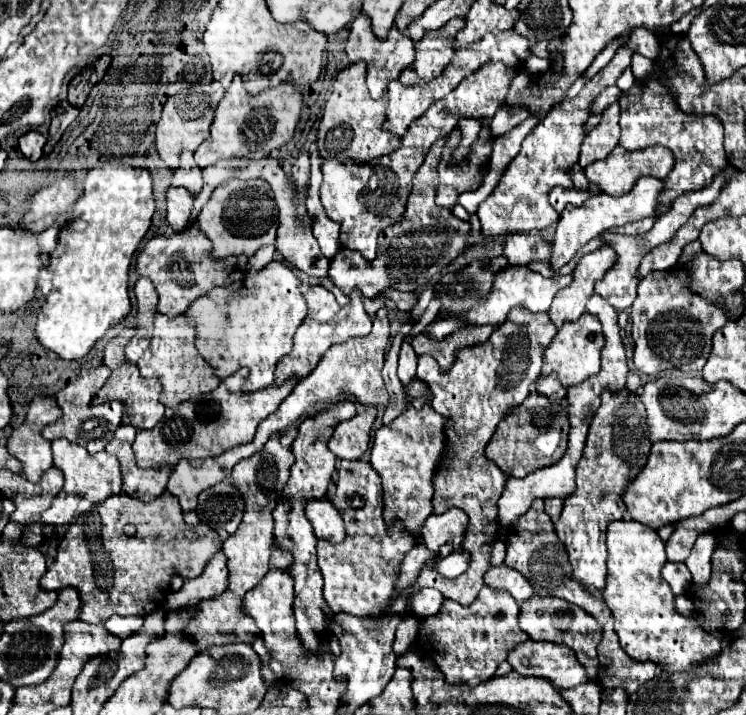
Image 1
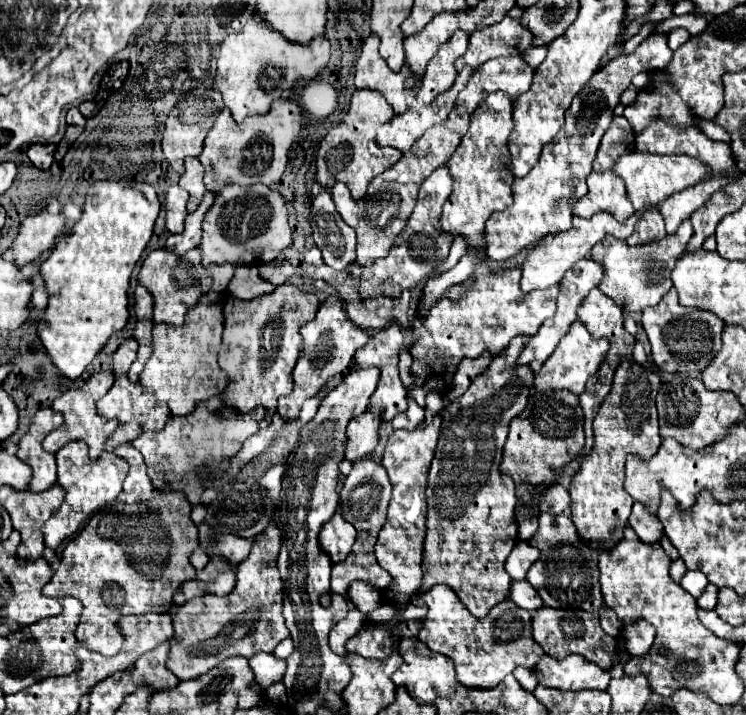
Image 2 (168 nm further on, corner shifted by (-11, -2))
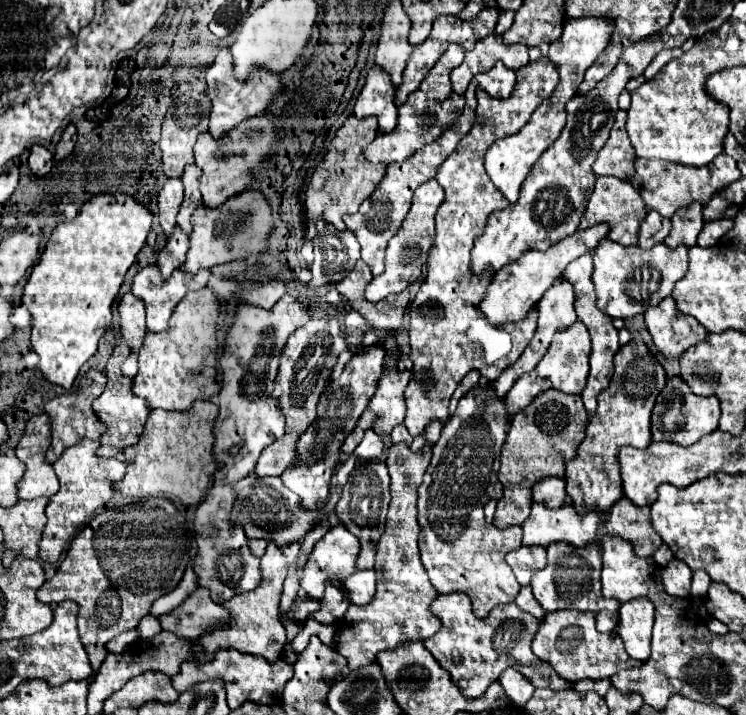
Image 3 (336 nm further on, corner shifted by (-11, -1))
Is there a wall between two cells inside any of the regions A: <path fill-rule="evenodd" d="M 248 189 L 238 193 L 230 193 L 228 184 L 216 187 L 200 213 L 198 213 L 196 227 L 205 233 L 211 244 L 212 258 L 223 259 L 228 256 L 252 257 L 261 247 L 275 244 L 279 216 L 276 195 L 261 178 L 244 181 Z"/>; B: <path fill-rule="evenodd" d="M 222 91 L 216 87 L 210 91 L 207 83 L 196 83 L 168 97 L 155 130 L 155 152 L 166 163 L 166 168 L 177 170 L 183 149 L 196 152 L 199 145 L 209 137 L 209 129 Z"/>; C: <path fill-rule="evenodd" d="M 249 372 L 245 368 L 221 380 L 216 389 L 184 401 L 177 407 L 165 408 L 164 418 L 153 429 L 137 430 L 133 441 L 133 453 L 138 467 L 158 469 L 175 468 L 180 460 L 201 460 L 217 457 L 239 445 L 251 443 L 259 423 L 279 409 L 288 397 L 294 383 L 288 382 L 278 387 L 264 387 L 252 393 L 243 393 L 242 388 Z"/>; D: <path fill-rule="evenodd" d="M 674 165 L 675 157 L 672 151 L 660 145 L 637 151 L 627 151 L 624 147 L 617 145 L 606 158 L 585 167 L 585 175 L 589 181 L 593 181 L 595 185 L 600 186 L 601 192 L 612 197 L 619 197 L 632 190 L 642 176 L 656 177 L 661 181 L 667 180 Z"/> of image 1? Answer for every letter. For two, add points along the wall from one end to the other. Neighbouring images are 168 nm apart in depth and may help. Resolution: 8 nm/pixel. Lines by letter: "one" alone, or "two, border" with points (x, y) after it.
A: one
B: one
C: one
D: one

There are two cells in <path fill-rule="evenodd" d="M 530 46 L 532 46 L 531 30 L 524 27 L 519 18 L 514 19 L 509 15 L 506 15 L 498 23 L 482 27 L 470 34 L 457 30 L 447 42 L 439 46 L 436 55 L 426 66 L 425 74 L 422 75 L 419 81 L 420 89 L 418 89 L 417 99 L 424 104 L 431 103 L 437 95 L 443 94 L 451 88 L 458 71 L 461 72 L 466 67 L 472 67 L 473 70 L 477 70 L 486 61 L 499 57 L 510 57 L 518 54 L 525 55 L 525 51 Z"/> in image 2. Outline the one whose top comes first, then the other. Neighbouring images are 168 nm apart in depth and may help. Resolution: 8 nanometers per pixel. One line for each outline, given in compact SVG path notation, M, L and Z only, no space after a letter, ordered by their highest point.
M509 15L493 23L491 26L485 26L470 33L469 46L461 57L456 60L456 69L462 71L466 67L472 67L477 70L484 65L486 61L499 57L510 57L511 55L524 54L528 47L532 46L532 32L521 24L520 19L514 19Z
M462 30L455 31L447 42L439 46L436 55L426 66L425 74L419 81L417 99L421 103L428 104L439 94L451 88L458 73L456 60L464 55L469 46L470 34Z

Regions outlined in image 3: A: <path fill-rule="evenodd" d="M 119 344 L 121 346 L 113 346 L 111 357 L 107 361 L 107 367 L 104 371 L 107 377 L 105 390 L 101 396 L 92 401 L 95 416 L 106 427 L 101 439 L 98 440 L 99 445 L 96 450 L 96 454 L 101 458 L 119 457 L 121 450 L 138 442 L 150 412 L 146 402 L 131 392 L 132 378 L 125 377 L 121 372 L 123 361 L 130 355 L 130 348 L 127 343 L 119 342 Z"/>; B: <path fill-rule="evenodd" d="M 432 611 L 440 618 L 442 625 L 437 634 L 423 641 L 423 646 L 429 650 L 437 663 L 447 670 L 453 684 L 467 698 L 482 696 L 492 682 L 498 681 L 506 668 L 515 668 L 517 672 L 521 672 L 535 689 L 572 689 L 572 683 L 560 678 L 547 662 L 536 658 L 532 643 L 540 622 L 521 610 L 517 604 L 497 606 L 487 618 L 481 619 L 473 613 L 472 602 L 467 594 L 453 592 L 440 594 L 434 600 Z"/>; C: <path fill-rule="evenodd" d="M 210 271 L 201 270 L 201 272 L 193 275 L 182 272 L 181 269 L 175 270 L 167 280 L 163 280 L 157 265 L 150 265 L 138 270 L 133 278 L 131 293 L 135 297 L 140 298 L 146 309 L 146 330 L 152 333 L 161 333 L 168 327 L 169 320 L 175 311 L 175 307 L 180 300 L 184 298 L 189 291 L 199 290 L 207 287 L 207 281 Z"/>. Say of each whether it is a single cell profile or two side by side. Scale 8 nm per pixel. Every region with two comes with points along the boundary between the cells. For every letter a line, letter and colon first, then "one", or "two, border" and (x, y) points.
A: one
B: one
C: one

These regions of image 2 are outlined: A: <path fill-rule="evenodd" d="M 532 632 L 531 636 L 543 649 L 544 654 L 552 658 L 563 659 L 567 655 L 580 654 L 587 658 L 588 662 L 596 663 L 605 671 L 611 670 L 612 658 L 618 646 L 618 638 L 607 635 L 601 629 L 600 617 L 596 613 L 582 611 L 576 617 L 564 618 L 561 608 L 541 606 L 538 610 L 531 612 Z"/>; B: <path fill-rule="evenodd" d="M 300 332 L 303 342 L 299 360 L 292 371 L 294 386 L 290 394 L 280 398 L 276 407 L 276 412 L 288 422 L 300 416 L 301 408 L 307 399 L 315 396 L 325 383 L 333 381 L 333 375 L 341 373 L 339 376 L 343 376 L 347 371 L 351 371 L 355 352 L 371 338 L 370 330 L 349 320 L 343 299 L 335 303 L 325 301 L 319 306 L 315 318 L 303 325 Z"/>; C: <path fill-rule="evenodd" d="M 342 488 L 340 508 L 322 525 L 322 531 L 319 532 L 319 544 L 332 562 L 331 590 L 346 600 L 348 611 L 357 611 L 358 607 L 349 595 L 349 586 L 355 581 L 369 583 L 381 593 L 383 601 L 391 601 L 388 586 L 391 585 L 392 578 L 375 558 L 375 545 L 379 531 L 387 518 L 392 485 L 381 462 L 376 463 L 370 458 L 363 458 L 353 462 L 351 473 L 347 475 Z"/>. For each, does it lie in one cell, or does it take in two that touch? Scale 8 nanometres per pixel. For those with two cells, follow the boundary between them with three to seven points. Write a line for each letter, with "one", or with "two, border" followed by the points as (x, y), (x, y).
A: one
B: one
C: two, border (339, 508), (342, 516), (356, 530), (356, 538), (351, 550), (343, 560), (332, 562)

